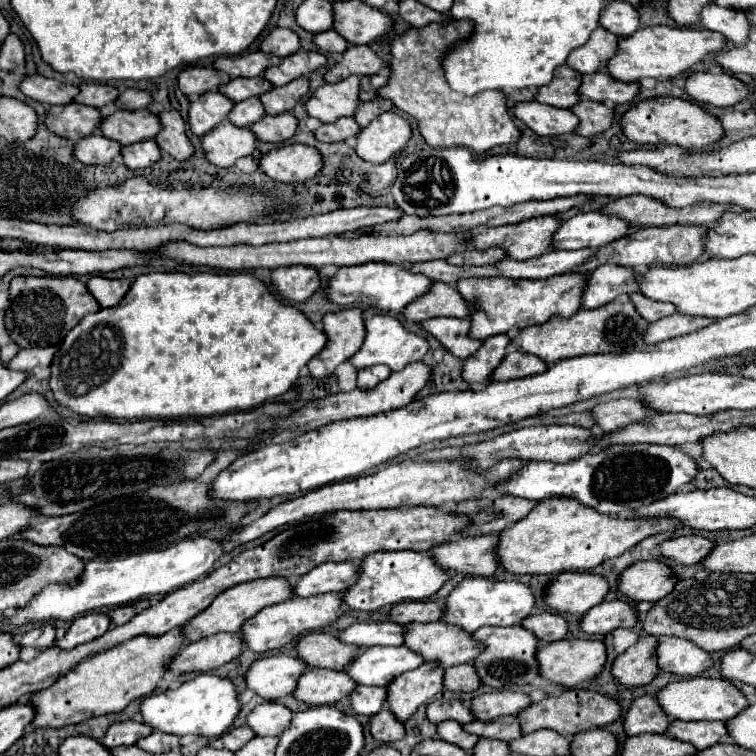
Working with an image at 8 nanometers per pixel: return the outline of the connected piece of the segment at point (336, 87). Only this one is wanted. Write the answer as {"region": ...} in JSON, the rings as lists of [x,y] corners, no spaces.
{"region":[[[358,76],[320,86],[304,104],[308,116],[318,118],[320,122],[334,122],[336,118],[352,116],[358,106],[358,86]]]}

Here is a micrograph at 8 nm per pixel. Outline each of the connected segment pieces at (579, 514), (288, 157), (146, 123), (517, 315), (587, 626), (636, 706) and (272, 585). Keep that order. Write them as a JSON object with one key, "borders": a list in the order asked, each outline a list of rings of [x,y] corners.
{"borders":[[[[550,498],[540,502],[524,520],[500,532],[498,556],[504,564],[504,570],[514,574],[560,574],[572,570],[590,570],[606,558],[624,554],[652,534],[678,528],[682,528],[678,520],[670,518],[612,518],[594,512],[594,508],[578,504],[578,500]]],[[[288,144],[262,154],[260,168],[276,182],[304,182],[318,174],[322,156],[312,146]]],[[[116,110],[114,114],[102,118],[100,132],[104,136],[126,136],[126,138],[112,138],[118,144],[134,144],[142,140],[150,140],[160,132],[160,120],[150,110]]],[[[568,272],[546,280],[510,280],[510,278],[464,278],[458,280],[458,292],[476,304],[474,316],[470,316],[470,336],[486,340],[494,334],[506,334],[510,330],[522,330],[526,326],[542,324],[550,316],[574,316],[582,308],[582,292],[588,284],[588,274]]],[[[604,600],[590,608],[582,620],[580,630],[586,634],[610,634],[616,628],[630,628],[636,624],[636,610],[622,600]]],[[[650,696],[636,698],[624,716],[624,732],[628,736],[644,733],[663,734],[668,724],[670,724],[668,716],[660,710],[656,700]]],[[[272,576],[266,580],[254,580],[250,584],[238,584],[238,588],[230,588],[230,592],[222,592],[222,596],[218,596],[218,600],[214,600],[214,604],[210,604],[210,608],[206,608],[202,614],[198,614],[188,624],[184,624],[186,640],[196,642],[204,636],[216,634],[216,632],[238,632],[242,628],[242,624],[248,618],[252,618],[254,614],[258,614],[262,608],[284,602],[288,598],[290,598],[290,582],[286,578]]]]}

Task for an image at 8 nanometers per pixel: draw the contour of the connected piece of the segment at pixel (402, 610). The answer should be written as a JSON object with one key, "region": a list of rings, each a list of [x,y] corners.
{"region":[[[402,602],[390,610],[390,620],[396,624],[410,624],[410,622],[436,622],[442,616],[442,608],[432,602]]]}

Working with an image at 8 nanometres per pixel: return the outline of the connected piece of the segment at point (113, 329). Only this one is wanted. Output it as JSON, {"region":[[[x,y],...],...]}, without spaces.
{"region":[[[148,272],[134,280],[124,300],[114,308],[102,308],[96,314],[84,316],[80,324],[74,326],[72,332],[66,334],[60,350],[52,362],[52,378],[50,388],[54,398],[60,406],[66,406],[82,416],[90,418],[112,418],[112,420],[146,420],[146,418],[204,418],[204,416],[218,416],[236,410],[250,410],[266,400],[282,396],[300,376],[300,370],[326,346],[328,338],[322,330],[318,330],[296,306],[282,304],[268,286],[256,276],[242,272],[242,274],[212,274],[212,272]]]}

